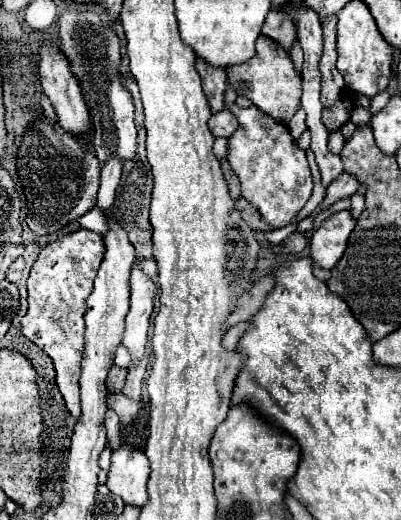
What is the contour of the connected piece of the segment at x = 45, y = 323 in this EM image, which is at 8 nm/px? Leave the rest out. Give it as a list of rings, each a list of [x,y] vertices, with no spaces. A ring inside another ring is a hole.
[[[78,230],[46,244],[28,276],[28,312],[22,318],[22,334],[42,348],[54,364],[56,384],[66,408],[80,418],[79,378],[84,349],[86,299],[94,288],[94,278],[104,258],[104,240],[92,230]]]

